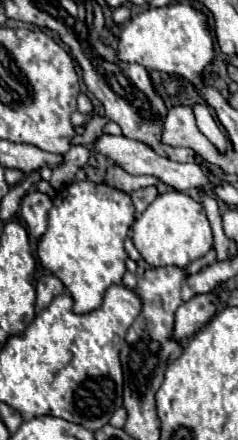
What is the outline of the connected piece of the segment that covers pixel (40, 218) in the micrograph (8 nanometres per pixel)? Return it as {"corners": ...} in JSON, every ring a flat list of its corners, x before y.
{"corners":[[30,191,30,193,26,193,22,197,20,215,26,221,30,235,34,235,36,239,40,239,46,233,46,227,48,227,46,213,48,213,50,207,52,207,52,201,50,201,50,197,46,193]]}

